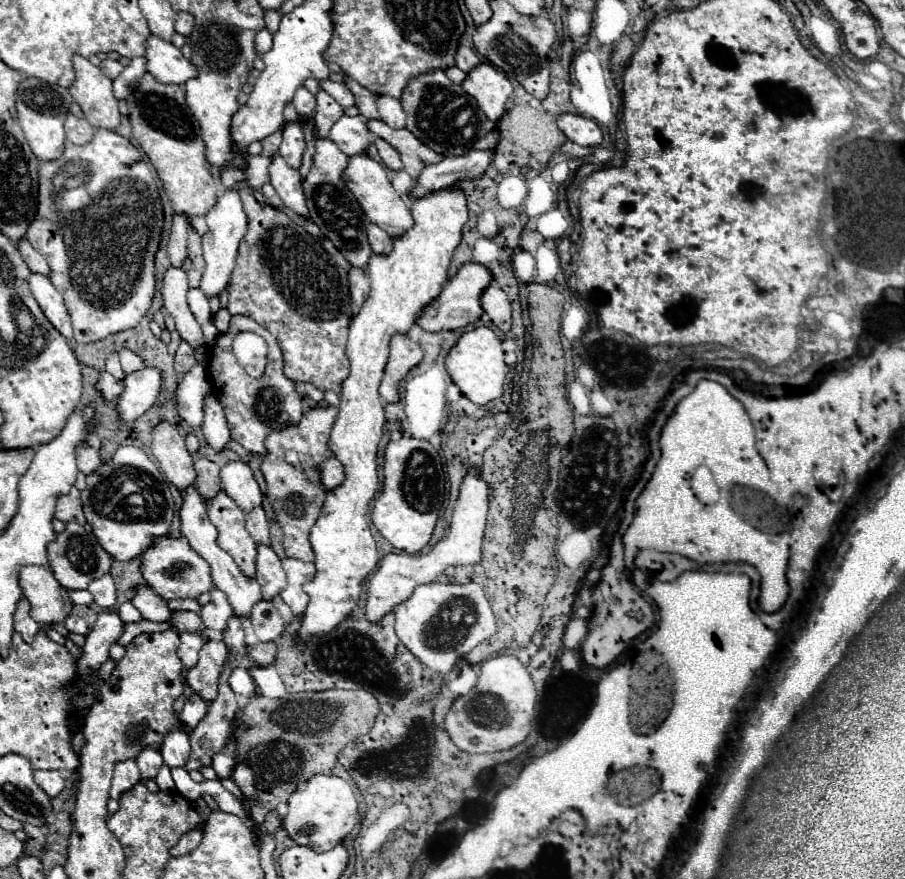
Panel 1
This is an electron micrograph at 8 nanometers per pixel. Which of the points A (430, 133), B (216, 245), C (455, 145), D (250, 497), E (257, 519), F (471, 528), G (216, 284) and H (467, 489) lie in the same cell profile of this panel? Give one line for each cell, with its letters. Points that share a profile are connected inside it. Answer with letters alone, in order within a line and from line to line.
A C
B G
D
E
F H

